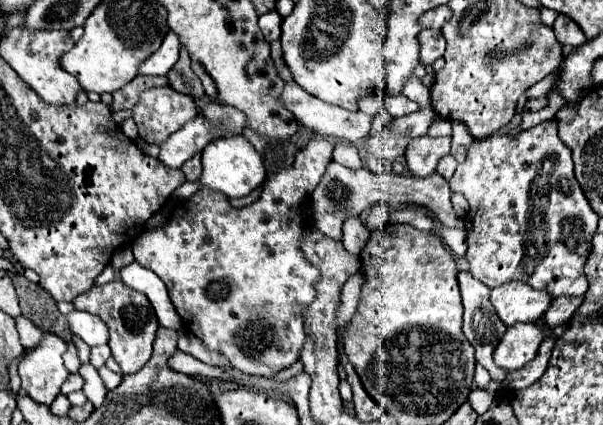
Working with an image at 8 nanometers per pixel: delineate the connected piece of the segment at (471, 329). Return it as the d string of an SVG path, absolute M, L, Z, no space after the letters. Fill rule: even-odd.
M460 271L458 273L458 283L460 283L460 293L462 293L462 305L464 305L464 335L466 339L474 345L476 349L476 361L480 365L484 365L492 377L498 377L498 381L502 381L506 377L506 373L502 373L502 369L498 369L492 361L492 353L494 353L494 345L498 343L498 339L506 333L506 325L502 323L502 319L498 317L496 309L490 303L490 287L482 285L482 281L474 279L472 273L468 271Z

